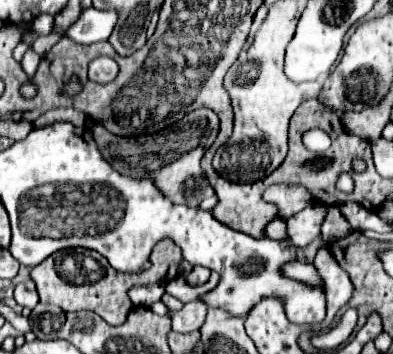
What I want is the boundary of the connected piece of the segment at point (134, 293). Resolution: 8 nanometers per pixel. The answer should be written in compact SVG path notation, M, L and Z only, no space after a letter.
M154 283L154 285L142 285L142 287L132 287L130 289L130 299L134 305L146 305L150 307L152 303L160 301L164 293L164 283Z

